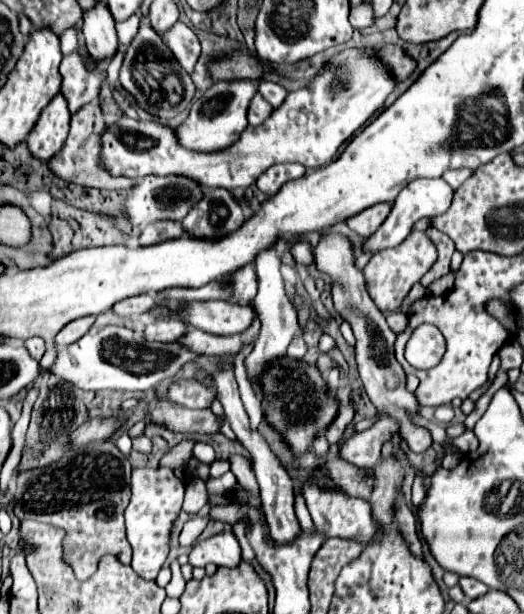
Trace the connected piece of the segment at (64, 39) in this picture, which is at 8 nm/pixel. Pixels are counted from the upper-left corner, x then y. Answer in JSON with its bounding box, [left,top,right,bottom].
[60,28,77,56]

